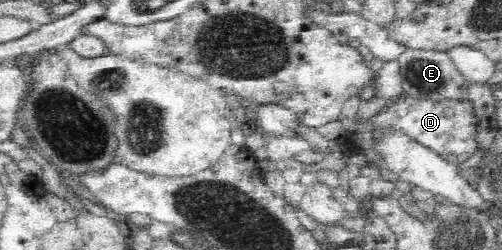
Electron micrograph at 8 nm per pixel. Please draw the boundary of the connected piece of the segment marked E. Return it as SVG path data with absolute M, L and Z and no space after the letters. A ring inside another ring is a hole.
M409 49L397 58L400 65L403 93L414 98L425 98L432 102L442 100L468 100L468 90L473 82L466 79L454 65L447 52Z

